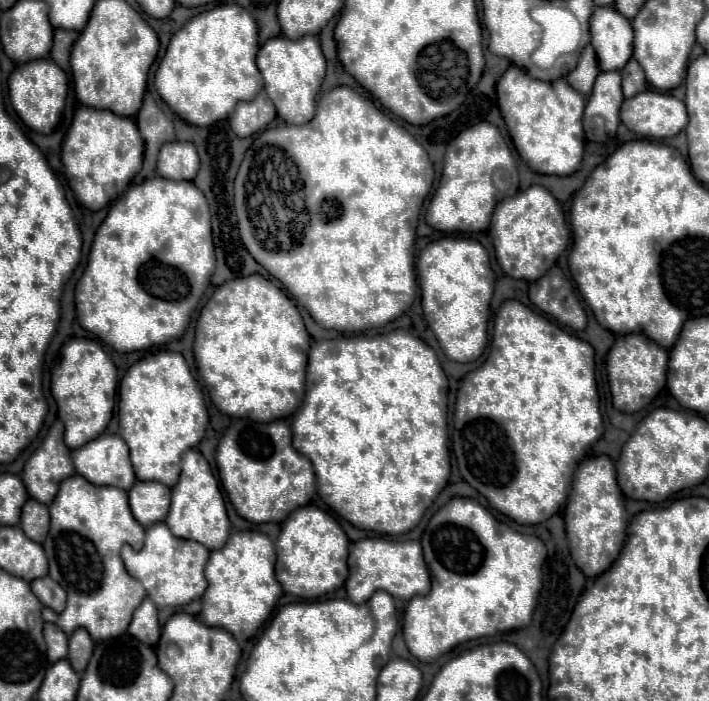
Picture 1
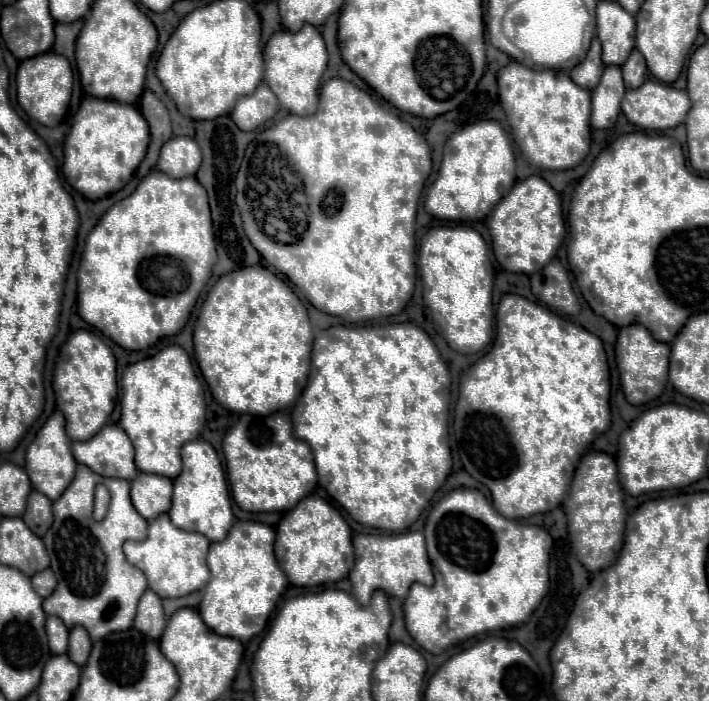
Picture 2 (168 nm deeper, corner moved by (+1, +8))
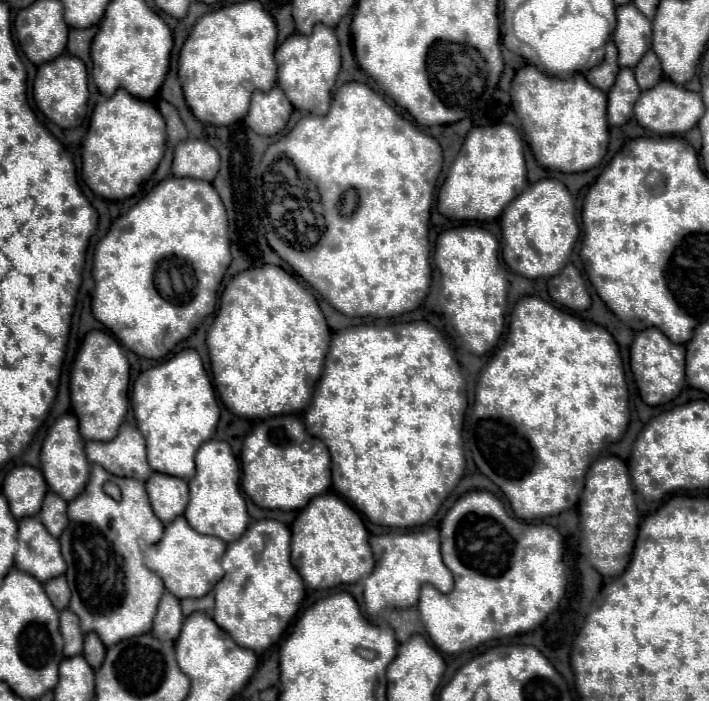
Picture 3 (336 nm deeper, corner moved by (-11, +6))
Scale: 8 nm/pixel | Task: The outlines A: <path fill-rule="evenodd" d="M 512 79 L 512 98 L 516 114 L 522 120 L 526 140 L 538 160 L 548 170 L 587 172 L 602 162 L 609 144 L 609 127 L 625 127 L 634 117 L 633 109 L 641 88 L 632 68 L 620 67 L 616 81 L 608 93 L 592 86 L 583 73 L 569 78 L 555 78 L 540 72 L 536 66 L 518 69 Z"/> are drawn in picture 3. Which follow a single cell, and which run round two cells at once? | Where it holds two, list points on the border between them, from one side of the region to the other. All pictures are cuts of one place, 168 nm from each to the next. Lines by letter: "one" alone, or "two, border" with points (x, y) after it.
A: two, border (607, 93), (606, 121), (609, 126)

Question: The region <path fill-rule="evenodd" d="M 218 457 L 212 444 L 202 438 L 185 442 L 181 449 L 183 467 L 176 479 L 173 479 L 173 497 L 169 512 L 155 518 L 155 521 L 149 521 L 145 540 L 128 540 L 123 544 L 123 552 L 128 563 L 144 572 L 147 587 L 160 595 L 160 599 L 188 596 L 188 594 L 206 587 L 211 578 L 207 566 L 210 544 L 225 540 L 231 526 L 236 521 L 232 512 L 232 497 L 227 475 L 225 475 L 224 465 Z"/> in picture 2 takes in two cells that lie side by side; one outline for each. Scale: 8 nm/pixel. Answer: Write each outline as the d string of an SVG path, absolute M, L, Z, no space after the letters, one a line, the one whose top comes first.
M202 438L185 442L181 449L183 467L176 479L173 479L172 505L167 512L177 528L204 534L211 542L225 540L236 521L232 512L232 497L227 475L218 457L212 444Z
M164 513L149 521L145 540L128 540L123 544L123 552L129 564L144 572L147 587L160 595L160 599L179 598L206 587L211 578L207 554L212 543L204 534L177 528L168 513Z

